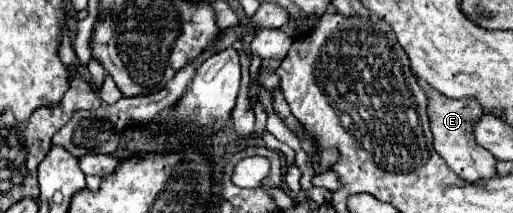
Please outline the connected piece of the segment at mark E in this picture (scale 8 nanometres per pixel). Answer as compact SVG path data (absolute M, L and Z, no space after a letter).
M429 89L427 113L429 113L431 133L433 133L433 147L435 151L445 159L445 163L467 183L477 183L481 179L493 177L495 171L495 159L487 149L477 145L473 137L475 123L483 117L483 109L473 99L449 99L435 89Z

